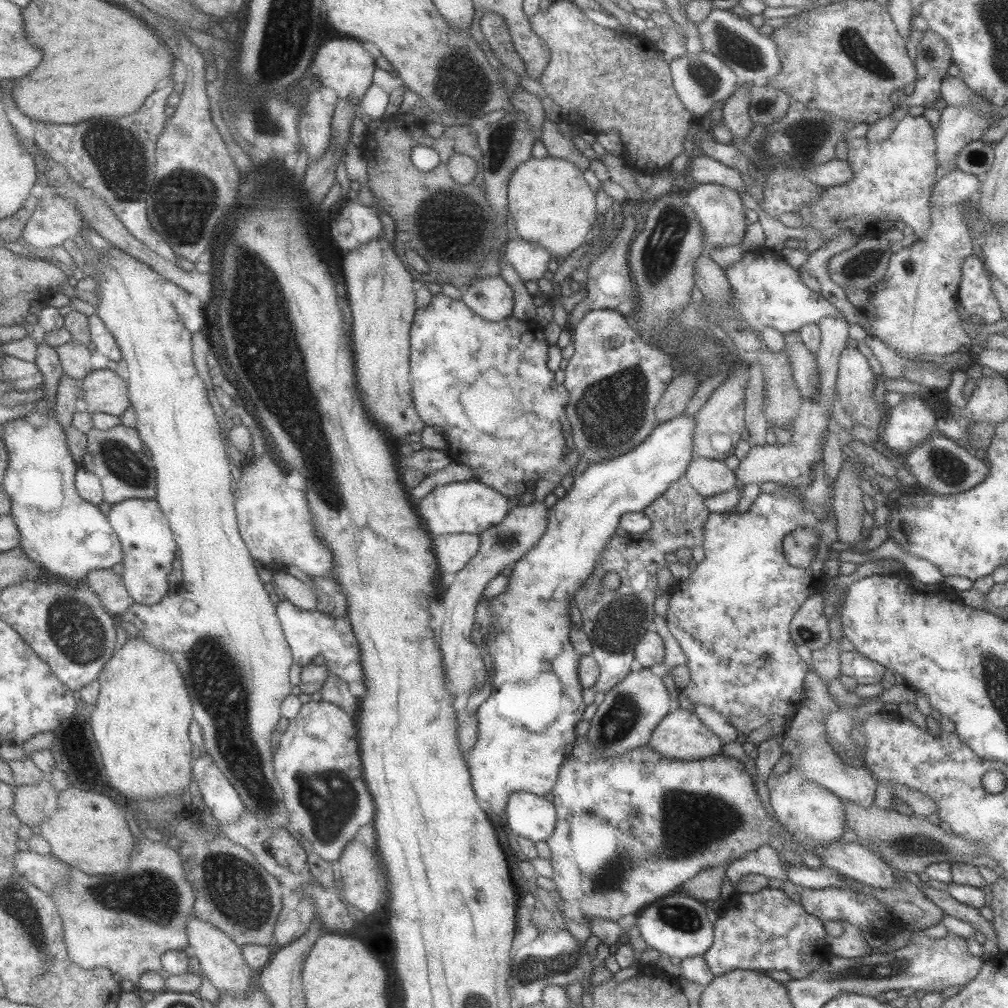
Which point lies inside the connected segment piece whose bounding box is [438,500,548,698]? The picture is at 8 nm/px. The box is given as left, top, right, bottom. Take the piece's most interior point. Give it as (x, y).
(500, 545)

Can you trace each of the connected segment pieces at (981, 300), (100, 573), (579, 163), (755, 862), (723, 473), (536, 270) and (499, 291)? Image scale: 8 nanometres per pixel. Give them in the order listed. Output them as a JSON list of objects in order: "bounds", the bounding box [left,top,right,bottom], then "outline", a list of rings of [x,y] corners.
[{"bounds":[956,254,1002,325],"outline":[[[971,254],[966,256],[959,267],[960,279],[956,296],[958,302],[973,316],[981,320],[981,325],[991,325],[1002,319],[1002,310],[991,290],[989,273],[982,259]]]},{"bounds":[85,569,133,617],"outline":[[[111,569],[89,571],[85,576],[85,582],[99,597],[103,609],[114,617],[128,611],[133,604],[122,576]]]},{"bounds":[540,115,590,171],"outline":[[[546,115],[541,126],[540,142],[550,157],[568,160],[582,171],[588,168],[590,160],[579,152],[571,138],[563,136],[558,124],[554,124]]]},{"bounds":[725,845,787,891],"outline":[[[761,845],[739,860],[730,862],[725,870],[726,891],[735,890],[735,885],[745,874],[759,874],[767,879],[779,880],[781,883],[787,881],[784,860],[778,856],[769,845]]]},{"bounds":[684,458,737,497],"outline":[[[694,458],[688,463],[684,477],[703,497],[708,497],[737,485],[734,472],[721,460]]]},{"bounds":[503,236,553,282],"outline":[[[519,236],[505,242],[503,254],[523,282],[541,278],[547,270],[547,262],[553,258],[540,244],[523,240]]]},{"bounds":[461,275,513,322],"outline":[[[501,275],[479,277],[461,289],[461,302],[483,320],[497,322],[512,314],[513,291]]]}]

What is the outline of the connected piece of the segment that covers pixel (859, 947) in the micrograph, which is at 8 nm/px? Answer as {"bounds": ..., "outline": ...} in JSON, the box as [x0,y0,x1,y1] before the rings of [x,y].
{"bounds":[825,920,871,959],"outline":[[[840,920],[843,932],[838,937],[829,936],[825,933],[825,943],[830,948],[830,953],[835,957],[857,959],[869,955],[871,946],[866,944],[863,931],[856,926]]]}

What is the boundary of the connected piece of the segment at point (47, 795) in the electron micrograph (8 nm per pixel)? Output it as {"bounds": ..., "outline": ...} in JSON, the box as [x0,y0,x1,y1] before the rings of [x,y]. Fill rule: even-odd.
{"bounds":[14,776,58,827],"outline":[[[49,776],[29,785],[17,785],[14,792],[15,817],[32,827],[49,819],[58,811],[58,793],[49,784]]]}

